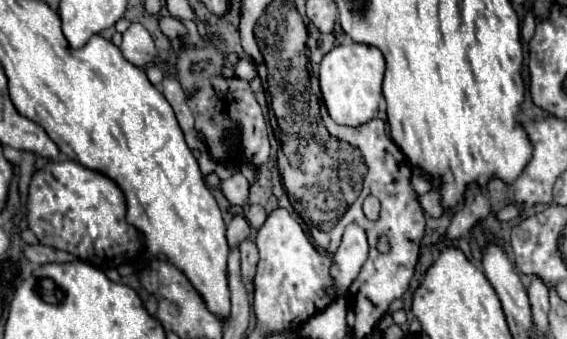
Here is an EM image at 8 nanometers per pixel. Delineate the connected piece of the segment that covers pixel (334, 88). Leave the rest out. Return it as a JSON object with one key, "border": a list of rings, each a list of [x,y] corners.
{"border":[[[338,45],[330,53],[326,53],[320,63],[320,89],[330,117],[338,125],[350,127],[358,127],[370,121],[378,113],[378,103],[382,99],[382,77],[384,57],[380,49],[372,45]]]}

